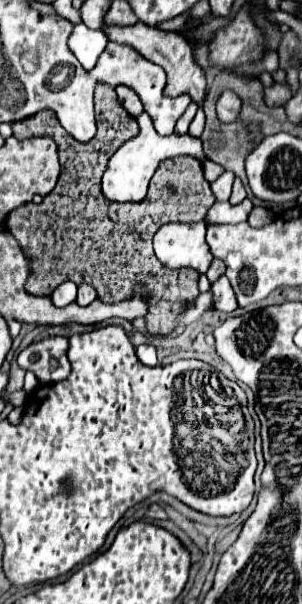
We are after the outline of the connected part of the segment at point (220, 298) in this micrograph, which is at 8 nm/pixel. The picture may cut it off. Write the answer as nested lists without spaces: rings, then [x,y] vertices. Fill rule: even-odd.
[[[223,275],[219,277],[213,285],[211,285],[211,291],[213,291],[213,305],[217,311],[235,311],[237,309],[237,299],[235,299],[235,293],[229,285],[229,279]]]

